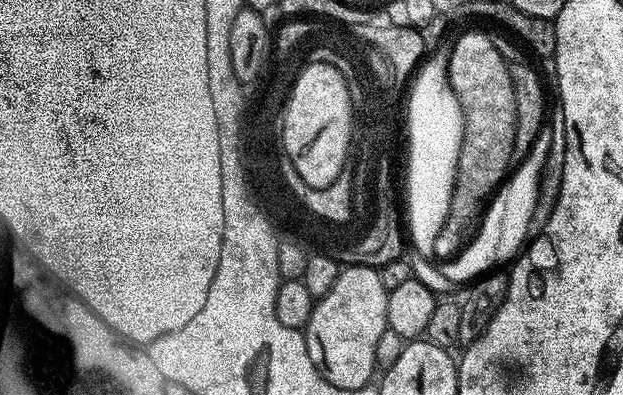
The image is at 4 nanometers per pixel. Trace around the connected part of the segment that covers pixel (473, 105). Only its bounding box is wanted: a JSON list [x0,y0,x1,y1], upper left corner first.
[434,32,516,262]

